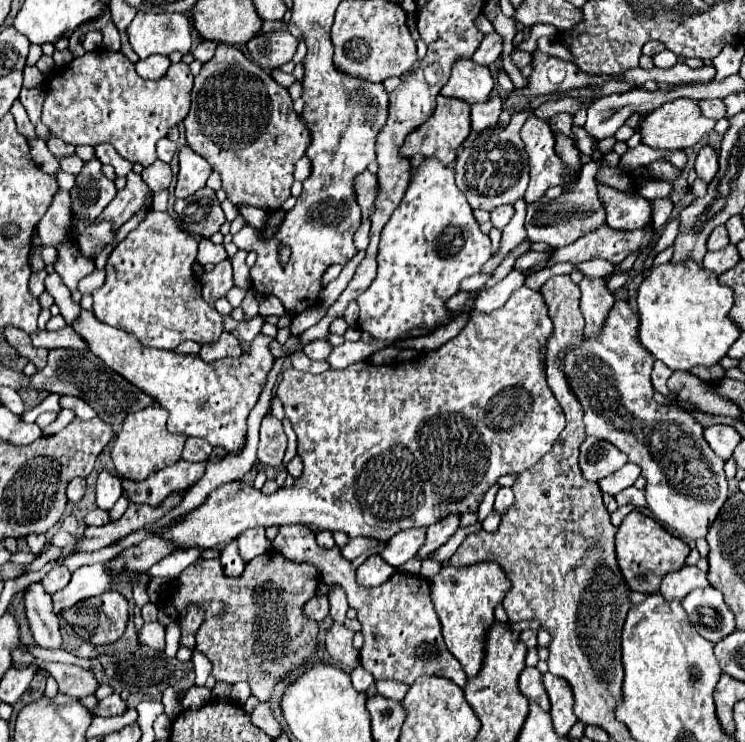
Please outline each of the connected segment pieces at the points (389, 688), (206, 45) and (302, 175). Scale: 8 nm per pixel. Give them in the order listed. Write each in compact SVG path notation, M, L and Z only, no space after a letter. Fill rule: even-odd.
M393 679L375 681L375 687L377 687L377 693L379 693L379 695L385 695L385 697L397 699L397 701L401 701L401 699L405 697L405 693L409 691L409 685L407 685L407 683L393 681Z
M201 39L201 43L199 43L199 45L197 45L197 49L193 51L193 55L195 55L195 59L197 59L197 61L207 63L207 61L213 57L215 47L217 47L217 43L215 43L215 41L203 41L203 39Z
M301 157L301 159L297 161L297 165L295 165L295 179L297 179L297 181L305 181L309 173L311 173L311 163L309 163L307 157Z

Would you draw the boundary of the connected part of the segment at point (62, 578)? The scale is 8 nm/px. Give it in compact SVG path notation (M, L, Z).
M55 567L55 569L51 569L51 571L45 575L45 579L41 581L41 585L45 587L45 591L47 591L49 595L53 595L55 591L63 589L69 579L71 579L71 573L69 573L65 567Z

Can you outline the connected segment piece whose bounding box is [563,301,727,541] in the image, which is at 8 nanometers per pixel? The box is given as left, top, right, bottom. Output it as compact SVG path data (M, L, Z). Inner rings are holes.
M615 301L603 329L597 337L583 337L579 345L573 345L563 359L563 373L567 373L567 383L575 393L577 401L585 411L587 435L609 441L619 451L623 451L631 463L641 467L641 475L647 479L647 509L653 513L655 521L663 527L673 529L681 539L697 541L705 537L711 523L715 521L719 509L727 501L727 479L723 471L723 459L711 453L707 441L703 439L703 427L693 419L691 413L673 407L661 407L653 401L651 369L655 357L641 347L637 339L639 319L627 301Z

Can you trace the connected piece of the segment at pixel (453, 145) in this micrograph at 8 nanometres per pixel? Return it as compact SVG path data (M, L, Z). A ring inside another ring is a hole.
M439 95L437 97L437 107L435 107L435 113L423 123L419 125L415 131L411 131L403 145L401 145L401 153L405 157L409 155L415 155L415 153L421 153L425 157L429 155L435 155L445 163L445 165L451 165L455 159L457 159L457 149L463 145L463 141L467 139L471 131L471 119L469 119L469 105L465 101L459 101L459 99L449 99L449 97L443 97Z

